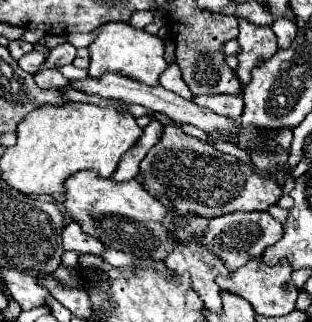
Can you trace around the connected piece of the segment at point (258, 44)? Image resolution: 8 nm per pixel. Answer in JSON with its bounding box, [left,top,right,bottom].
[234,21,278,89]

